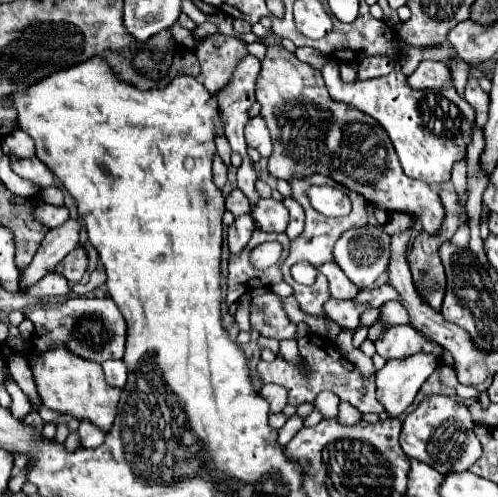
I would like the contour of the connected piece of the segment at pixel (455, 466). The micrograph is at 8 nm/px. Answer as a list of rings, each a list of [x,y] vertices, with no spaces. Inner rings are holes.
[[[428,395],[412,413],[406,415],[400,433],[400,445],[408,457],[424,461],[440,473],[466,471],[482,455],[480,441],[474,435],[474,421],[468,405],[458,403],[446,395]]]

